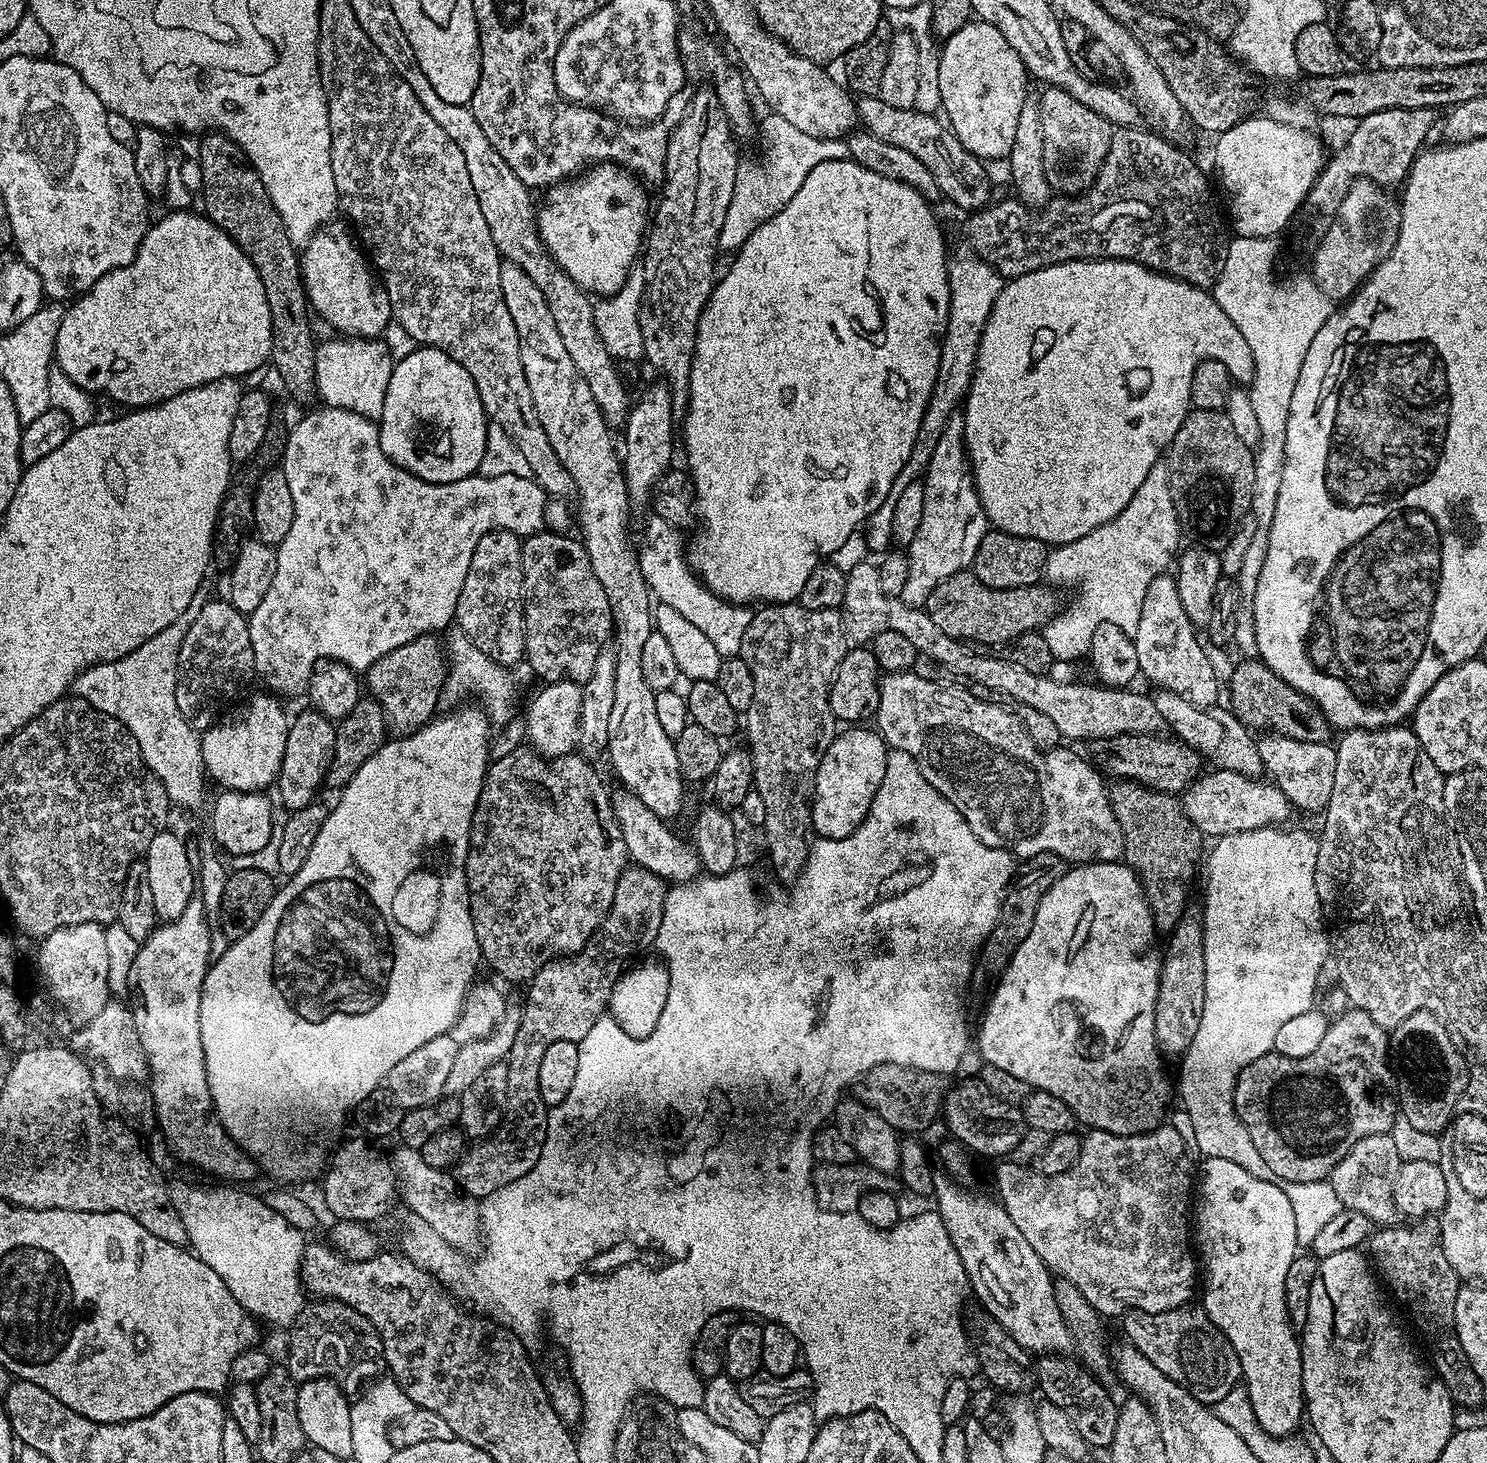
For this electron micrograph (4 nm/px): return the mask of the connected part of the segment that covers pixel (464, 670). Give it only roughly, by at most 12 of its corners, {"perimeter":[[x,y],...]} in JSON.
{"perimeter":[[464,632],[446,636],[443,699],[473,692],[493,725],[517,715],[526,662],[494,662]]}

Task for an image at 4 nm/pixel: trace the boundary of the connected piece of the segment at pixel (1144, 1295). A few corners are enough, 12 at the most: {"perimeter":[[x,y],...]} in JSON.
{"perimeter":[[1168,1122],[1089,1131],[996,1192],[1101,1317],[1198,1288],[1194,1164]]}

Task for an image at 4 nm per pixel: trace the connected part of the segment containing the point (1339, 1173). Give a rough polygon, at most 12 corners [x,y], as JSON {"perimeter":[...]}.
{"perimeter":[[1388,1132],[1359,1140],[1330,1181],[1343,1207],[1392,1226],[1402,1161]]}

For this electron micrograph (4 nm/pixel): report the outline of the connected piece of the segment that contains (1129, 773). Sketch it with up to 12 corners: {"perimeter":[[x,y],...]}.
{"perimeter":[[1168,734],[1091,741],[1101,773],[1182,794],[1202,757]]}

